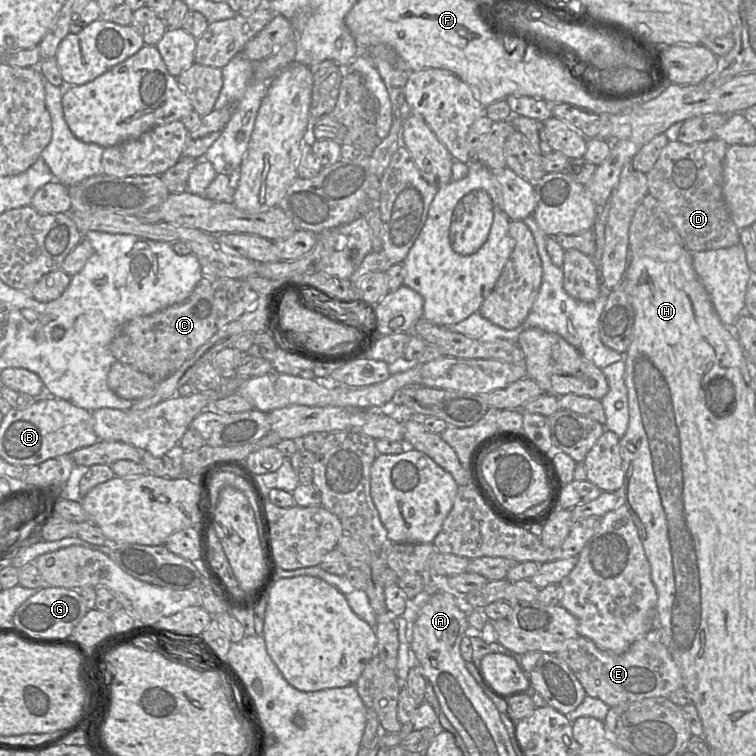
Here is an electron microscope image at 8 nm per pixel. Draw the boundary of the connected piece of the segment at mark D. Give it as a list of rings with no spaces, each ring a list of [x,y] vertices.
[[[717,138],[694,144],[669,141],[654,167],[647,173],[648,193],[668,215],[690,252],[729,248],[740,242],[741,230],[733,222],[723,196],[723,166],[728,146]]]

